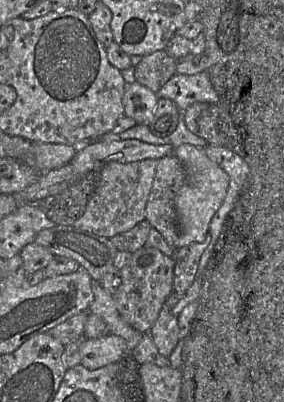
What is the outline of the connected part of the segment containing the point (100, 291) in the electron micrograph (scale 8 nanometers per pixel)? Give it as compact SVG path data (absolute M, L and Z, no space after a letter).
M93 281L91 288L94 298L88 313L99 316L107 325L109 334L121 337L127 345L128 352L131 352L141 341L143 333L123 321L112 295L99 282Z

